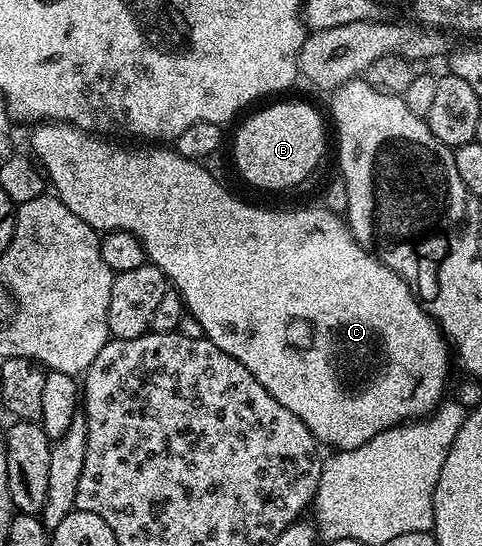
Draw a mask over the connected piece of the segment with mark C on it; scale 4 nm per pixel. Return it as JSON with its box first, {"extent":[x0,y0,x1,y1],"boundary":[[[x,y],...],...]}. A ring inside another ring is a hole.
{"extent":[30,121,452,451],"boundary":[[[43,121],[33,128],[30,135],[30,147],[33,158],[40,164],[53,194],[80,221],[94,228],[99,233],[108,231],[127,231],[135,235],[144,245],[146,258],[154,266],[162,270],[173,290],[178,292],[187,312],[196,317],[202,326],[202,334],[212,341],[228,357],[236,357],[288,413],[296,413],[300,421],[314,434],[319,444],[330,446],[330,449],[347,451],[356,449],[376,437],[389,427],[397,427],[401,423],[411,420],[421,420],[429,415],[446,394],[446,378],[452,367],[452,348],[437,323],[430,318],[430,314],[422,308],[422,304],[410,290],[409,285],[392,269],[388,269],[374,255],[368,254],[354,239],[347,220],[341,214],[334,214],[322,205],[317,207],[302,207],[299,211],[265,211],[262,207],[249,207],[241,203],[230,191],[225,191],[208,172],[201,162],[180,157],[178,152],[168,149],[165,155],[134,155],[130,147],[111,147],[111,140],[99,137],[91,132],[82,131],[79,127],[71,127],[68,123],[51,123]]]}

